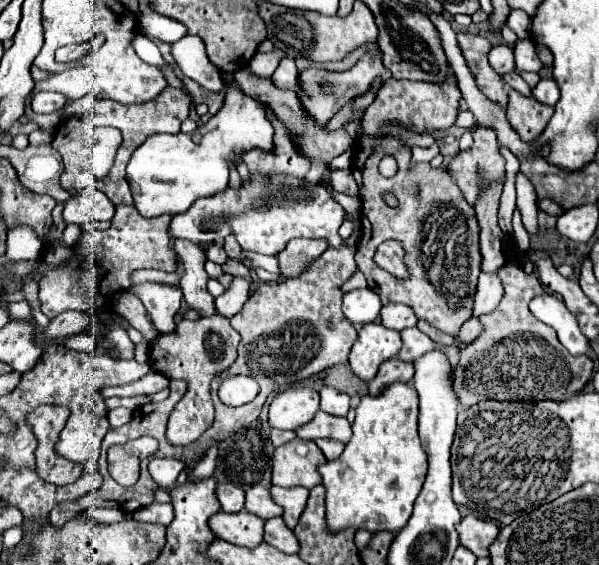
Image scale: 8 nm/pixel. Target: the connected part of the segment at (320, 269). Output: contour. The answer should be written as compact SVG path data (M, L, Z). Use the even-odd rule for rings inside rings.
M341 245L339 249L329 247L317 261L311 261L301 271L301 277L291 277L291 279L285 279L283 283L261 283L255 289L255 293L249 297L249 301L243 305L243 309L231 319L231 326L241 336L239 357L231 369L227 369L223 375L217 375L211 383L211 397L213 397L213 405L217 411L213 427L207 433L203 433L201 439L197 439L193 445L187 445L187 447L171 447L165 441L167 417L173 411L175 403L185 393L183 381L171 381L171 385L169 385L171 393L165 401L139 407L133 413L133 419L129 425L125 425L117 431L111 429L105 435L101 453L99 453L99 473L103 475L103 487L85 497L79 497L77 501L67 501L67 503L55 505L49 515L51 523L55 527L61 527L73 515L79 515L81 511L85 511L89 507L109 507L111 503L115 503L123 511L135 511L153 501L153 493L155 493L157 485L151 479L151 475L139 475L139 481L133 487L123 487L117 481L113 481L113 477L107 473L107 449L111 445L127 443L131 439L151 435L159 441L157 457L177 457L179 461L183 461L187 465L195 463L195 461L199 461L199 457L203 457L207 453L207 449L211 445L217 445L223 439L235 435L239 429L249 427L249 423L259 417L261 407L263 407L265 399L269 397L269 393L281 391L289 383L307 379L333 365L345 363L347 355L351 351L351 345L357 339L355 327L341 313L341 297L343 297L341 285L357 271L353 255L355 255L355 247L347 247L347 245ZM239 373L247 373L249 377L259 381L259 395L247 405L227 407L217 399L217 387L223 379L227 379L231 375L239 375Z

